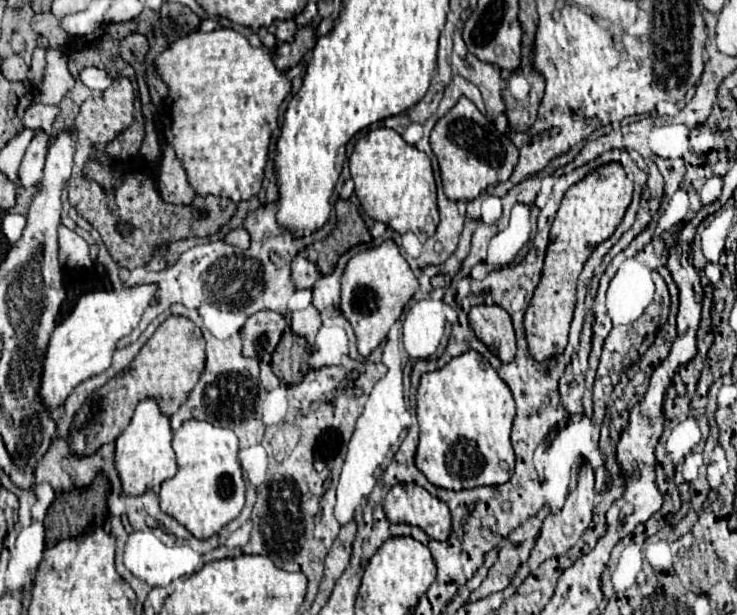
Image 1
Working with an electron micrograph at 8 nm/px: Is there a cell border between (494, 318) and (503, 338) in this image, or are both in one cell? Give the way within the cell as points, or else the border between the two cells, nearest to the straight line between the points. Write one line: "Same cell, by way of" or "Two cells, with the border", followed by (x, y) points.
Same cell, by way of (500, 328)

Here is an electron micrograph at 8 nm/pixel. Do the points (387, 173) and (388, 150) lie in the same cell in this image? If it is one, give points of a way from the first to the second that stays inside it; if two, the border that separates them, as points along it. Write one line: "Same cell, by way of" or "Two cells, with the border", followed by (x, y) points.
Same cell, by way of (383, 160)

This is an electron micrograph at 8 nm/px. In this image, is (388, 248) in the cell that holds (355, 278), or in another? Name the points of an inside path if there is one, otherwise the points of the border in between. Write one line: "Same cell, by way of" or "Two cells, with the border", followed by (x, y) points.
Same cell, by way of (368, 260)

